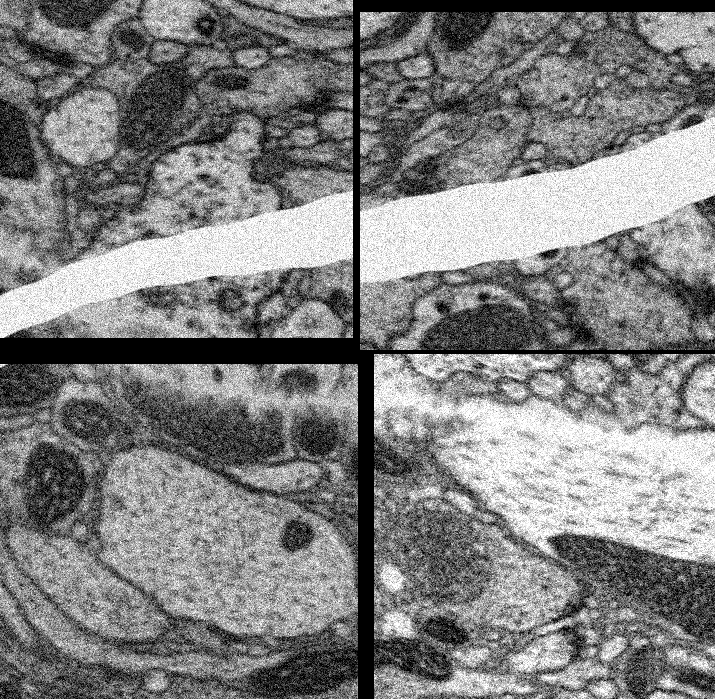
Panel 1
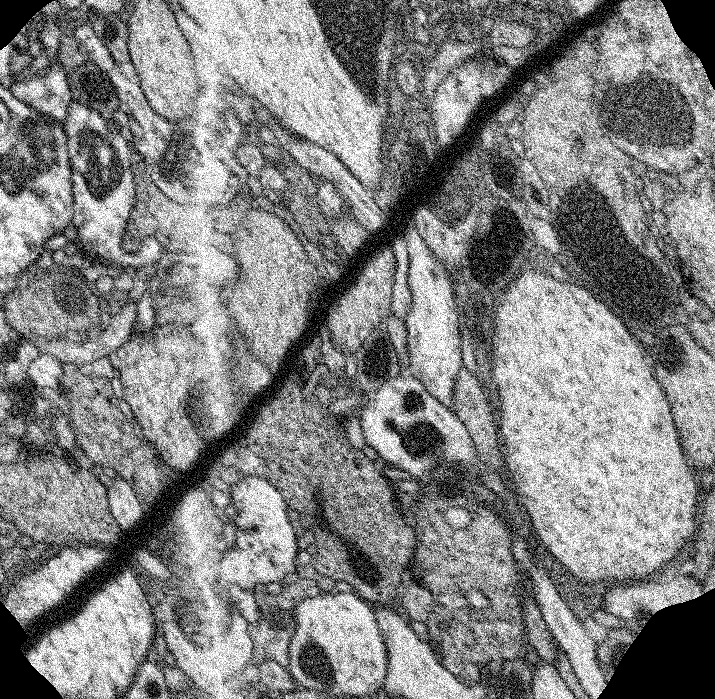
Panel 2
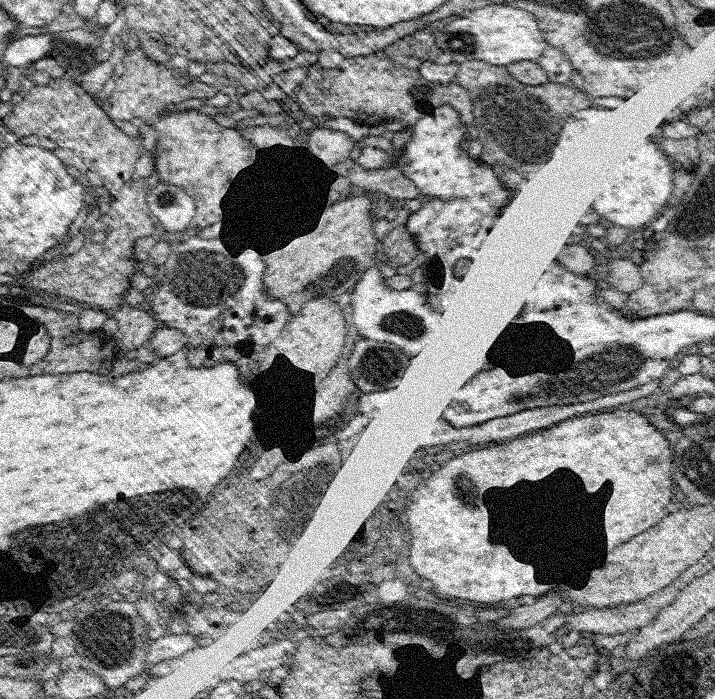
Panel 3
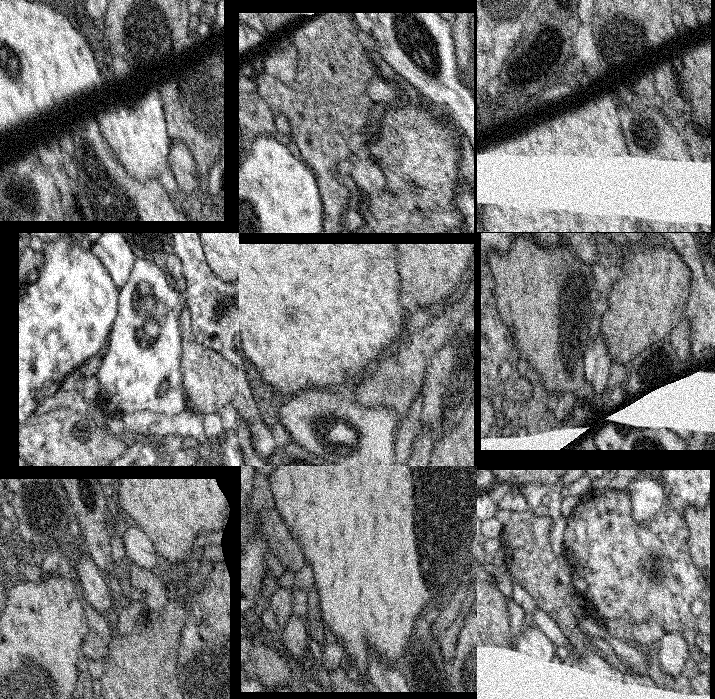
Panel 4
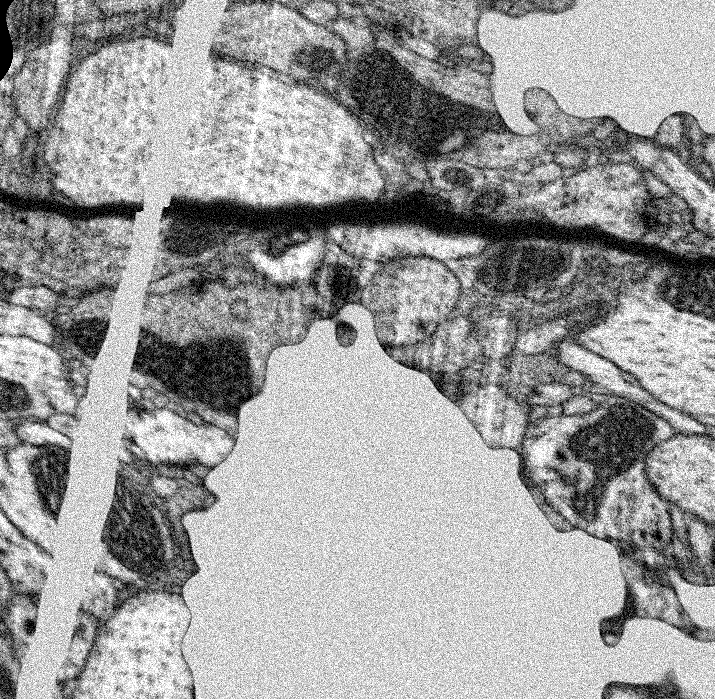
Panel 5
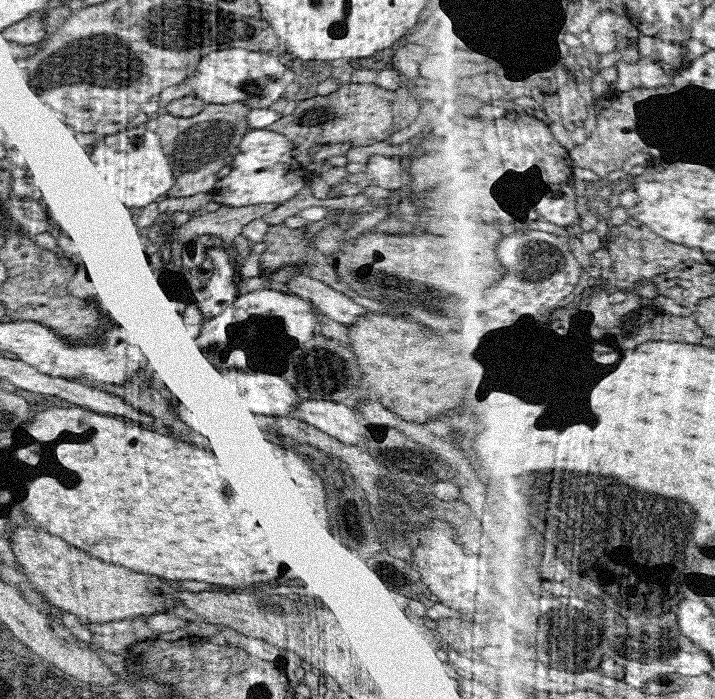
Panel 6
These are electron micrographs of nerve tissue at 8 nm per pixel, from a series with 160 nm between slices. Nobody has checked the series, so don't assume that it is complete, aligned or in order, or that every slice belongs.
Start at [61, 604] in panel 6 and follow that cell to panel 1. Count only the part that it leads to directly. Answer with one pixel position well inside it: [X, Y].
[102, 604]

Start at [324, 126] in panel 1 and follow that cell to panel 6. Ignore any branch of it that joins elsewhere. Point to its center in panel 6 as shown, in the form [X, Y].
[388, 174]

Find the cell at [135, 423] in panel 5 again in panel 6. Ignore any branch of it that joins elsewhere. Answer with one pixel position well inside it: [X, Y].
[260, 177]

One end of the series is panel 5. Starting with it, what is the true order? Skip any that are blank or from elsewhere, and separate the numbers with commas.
5, 2, 4, 6, 3, 1

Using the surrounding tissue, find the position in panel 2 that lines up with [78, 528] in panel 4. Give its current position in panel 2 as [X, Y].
[499, 16]

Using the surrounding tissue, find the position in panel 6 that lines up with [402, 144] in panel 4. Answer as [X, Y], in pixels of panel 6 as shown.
[99, 321]

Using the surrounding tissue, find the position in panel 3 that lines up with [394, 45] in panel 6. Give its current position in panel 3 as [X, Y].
[324, 19]

